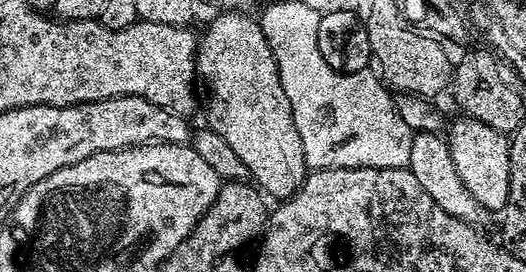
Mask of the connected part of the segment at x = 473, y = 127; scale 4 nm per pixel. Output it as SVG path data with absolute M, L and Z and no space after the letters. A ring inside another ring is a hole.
M458 117L448 127L448 142L452 165L456 165L456 173L472 193L474 200L487 212L501 212L508 201L508 189L510 188L510 141L503 132L492 129L492 125L484 125L482 121L476 121L469 117Z

